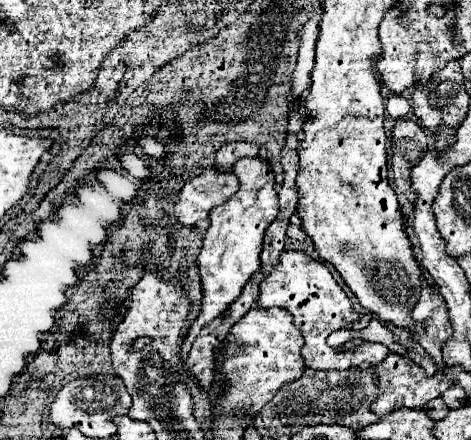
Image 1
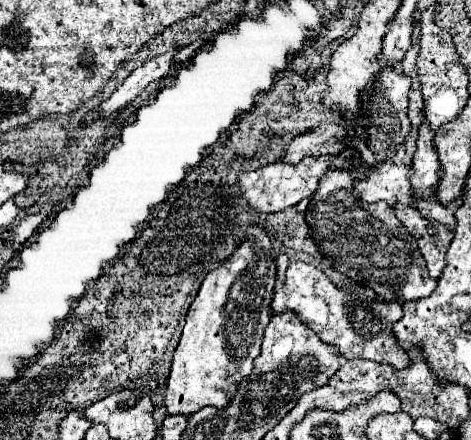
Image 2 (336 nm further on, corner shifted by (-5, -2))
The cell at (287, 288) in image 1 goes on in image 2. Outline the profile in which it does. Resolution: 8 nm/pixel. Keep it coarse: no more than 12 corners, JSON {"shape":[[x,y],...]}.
{"shape":[[290,262],[274,312],[292,310],[344,358],[410,364],[398,302],[354,302]]}

